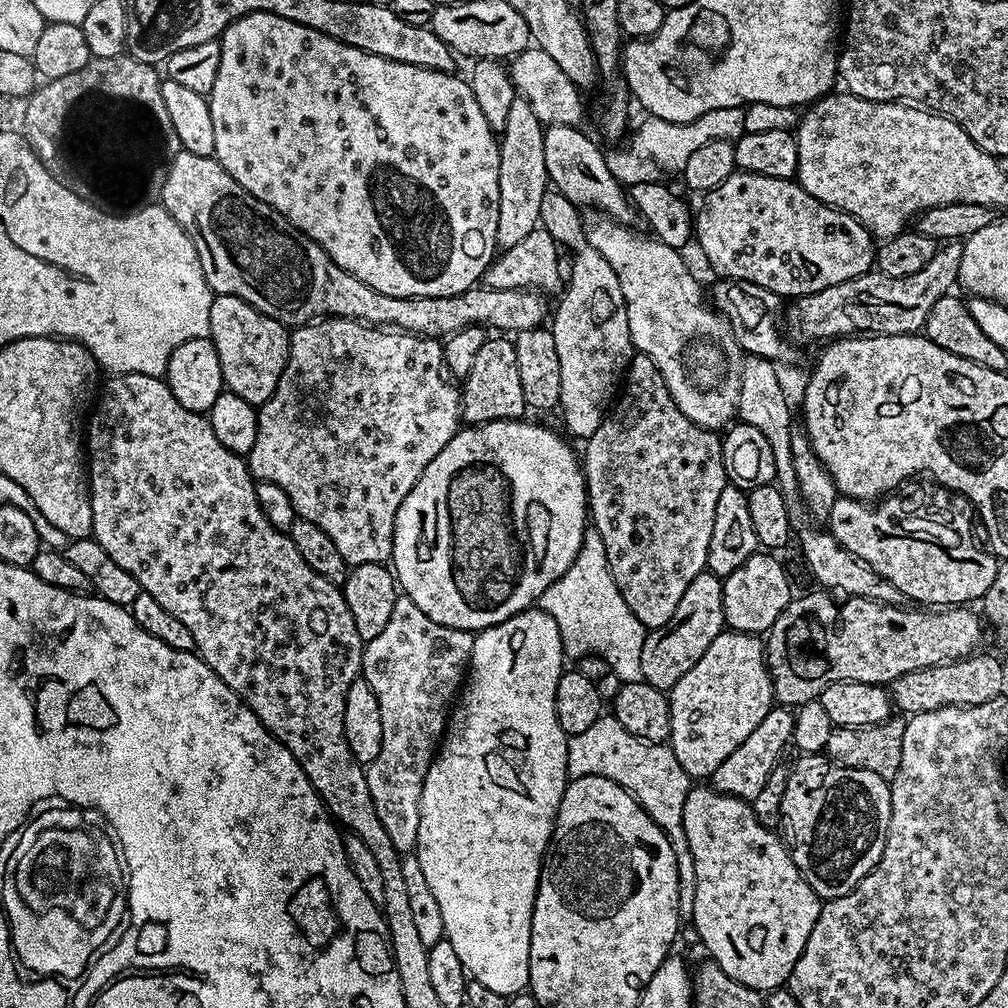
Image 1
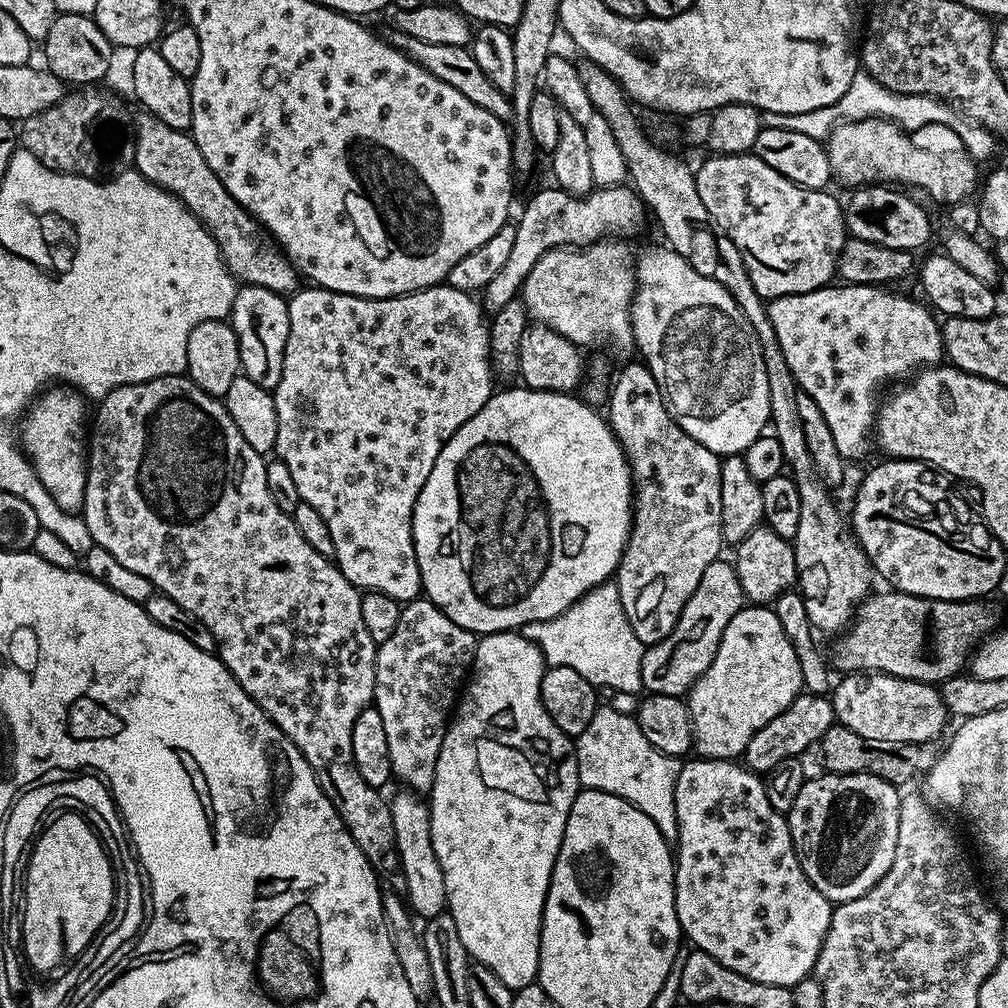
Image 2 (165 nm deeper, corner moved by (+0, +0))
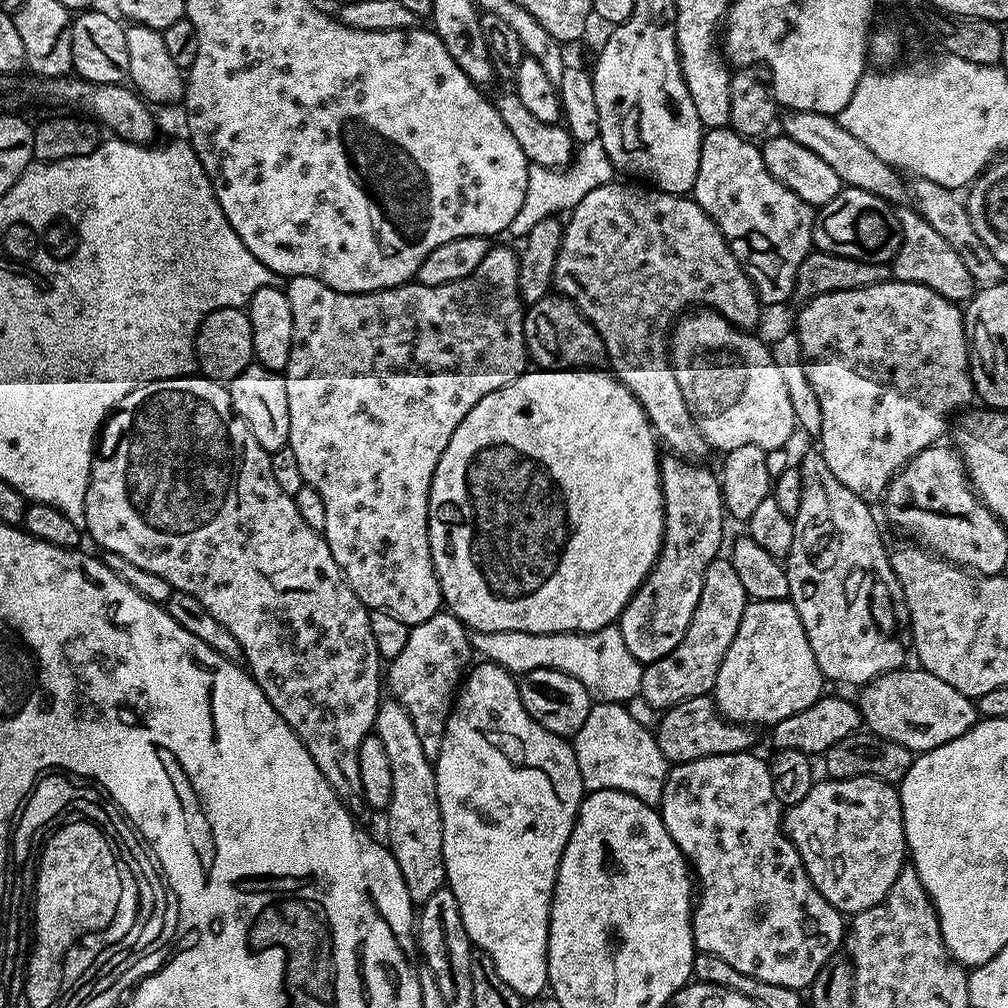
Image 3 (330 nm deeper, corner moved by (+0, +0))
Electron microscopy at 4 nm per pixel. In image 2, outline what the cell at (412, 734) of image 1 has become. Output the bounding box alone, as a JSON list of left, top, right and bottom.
[374,598,477,794]

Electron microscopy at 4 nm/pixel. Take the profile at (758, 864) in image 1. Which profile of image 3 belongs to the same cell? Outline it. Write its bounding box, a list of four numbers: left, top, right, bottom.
[658,751,846,990]

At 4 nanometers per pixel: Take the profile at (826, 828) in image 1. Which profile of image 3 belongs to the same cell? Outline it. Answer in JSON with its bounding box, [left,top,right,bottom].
[782,776,906,914]

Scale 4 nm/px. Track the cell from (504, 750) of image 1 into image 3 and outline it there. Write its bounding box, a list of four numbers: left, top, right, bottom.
[434,662,586,998]

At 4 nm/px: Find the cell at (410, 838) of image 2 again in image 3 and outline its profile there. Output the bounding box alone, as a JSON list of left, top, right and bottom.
[374,698,446,902]

